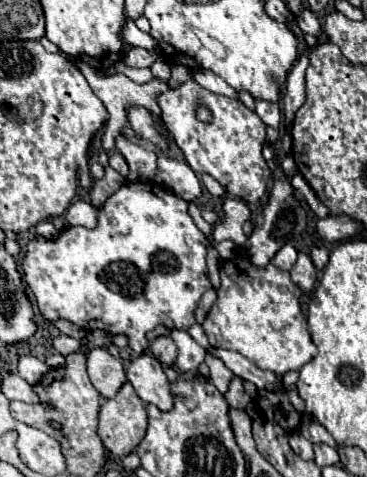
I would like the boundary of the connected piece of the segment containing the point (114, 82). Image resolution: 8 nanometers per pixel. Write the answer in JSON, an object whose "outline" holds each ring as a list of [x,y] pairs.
{"outline":[[[74,61],[76,67],[80,69],[80,73],[86,77],[86,81],[90,83],[92,91],[96,93],[96,97],[106,105],[108,113],[110,113],[110,121],[106,125],[106,131],[104,131],[104,137],[102,137],[102,149],[106,153],[112,153],[114,149],[114,137],[124,133],[124,125],[126,125],[126,105],[142,105],[146,109],[152,111],[154,117],[160,117],[162,111],[158,107],[158,95],[162,95],[162,91],[166,91],[166,83],[164,81],[158,81],[158,79],[152,79],[150,83],[146,85],[138,85],[134,81],[130,81],[126,75],[110,75],[110,77],[98,77],[96,75],[96,69],[90,67],[88,63],[82,63],[82,61]]]}

